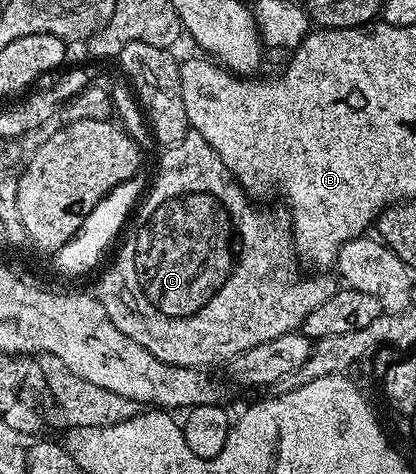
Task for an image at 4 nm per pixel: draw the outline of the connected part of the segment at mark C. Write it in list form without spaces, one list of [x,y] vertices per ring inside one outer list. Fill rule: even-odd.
[[[188,130],[184,139],[162,154],[159,172],[155,179],[153,175],[149,190],[134,212],[131,236],[122,240],[123,248],[114,252],[115,260],[106,264],[107,272],[99,279],[97,298],[109,321],[125,337],[149,349],[153,357],[178,367],[202,368],[207,365],[203,363],[218,359],[230,361],[245,349],[253,349],[253,345],[296,334],[305,317],[321,301],[333,297],[336,280],[327,273],[315,273],[310,279],[295,272],[295,241],[284,220],[282,223],[277,216],[251,204],[254,202],[243,186],[231,176],[201,133]]]

